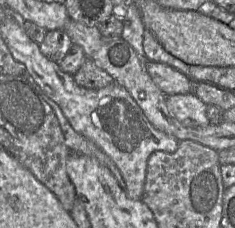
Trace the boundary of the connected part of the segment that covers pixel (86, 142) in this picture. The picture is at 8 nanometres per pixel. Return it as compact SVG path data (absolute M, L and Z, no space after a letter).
M35 85L35 88L37 89L37 92L42 96L42 98L53 109L62 129L65 144L70 149L71 153L78 153L96 158L111 171L118 184L126 191L125 181L120 173L120 170L112 161L112 159L99 147L97 147L92 141L76 132L70 125L68 119L63 114L59 105L53 101L40 87Z

